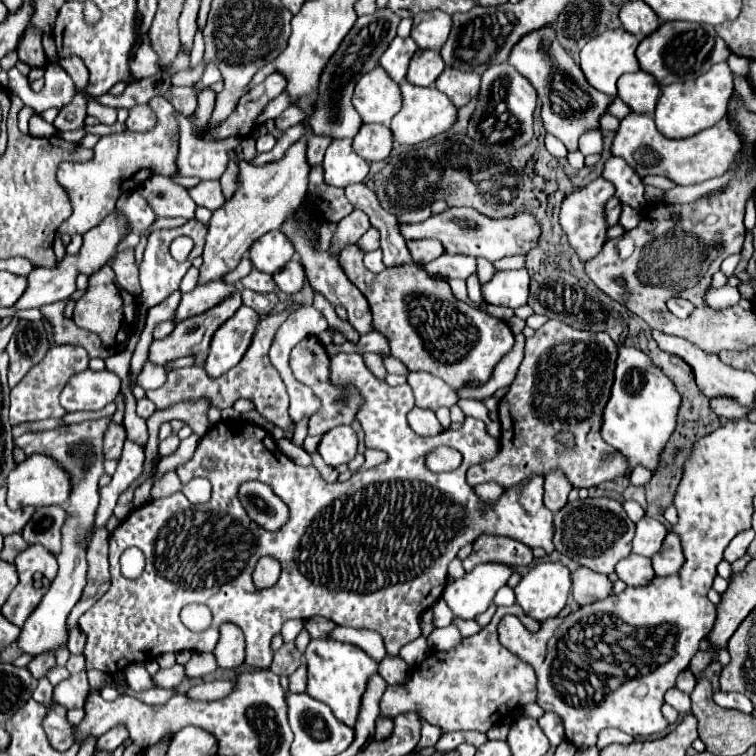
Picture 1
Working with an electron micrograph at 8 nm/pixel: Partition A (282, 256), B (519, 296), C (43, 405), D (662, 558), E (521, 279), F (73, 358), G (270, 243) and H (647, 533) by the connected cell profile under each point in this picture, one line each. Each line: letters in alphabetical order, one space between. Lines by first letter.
A G
B E
C F
D
H

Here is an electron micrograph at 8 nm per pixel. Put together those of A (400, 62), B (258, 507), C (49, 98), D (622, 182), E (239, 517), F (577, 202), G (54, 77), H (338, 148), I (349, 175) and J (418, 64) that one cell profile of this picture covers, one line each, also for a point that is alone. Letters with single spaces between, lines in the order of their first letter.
A
B
C G
D
E
F
H I
J

